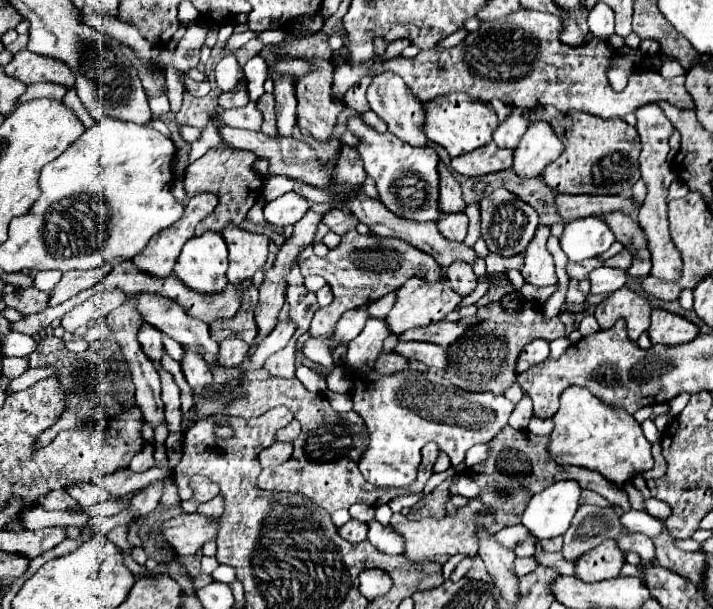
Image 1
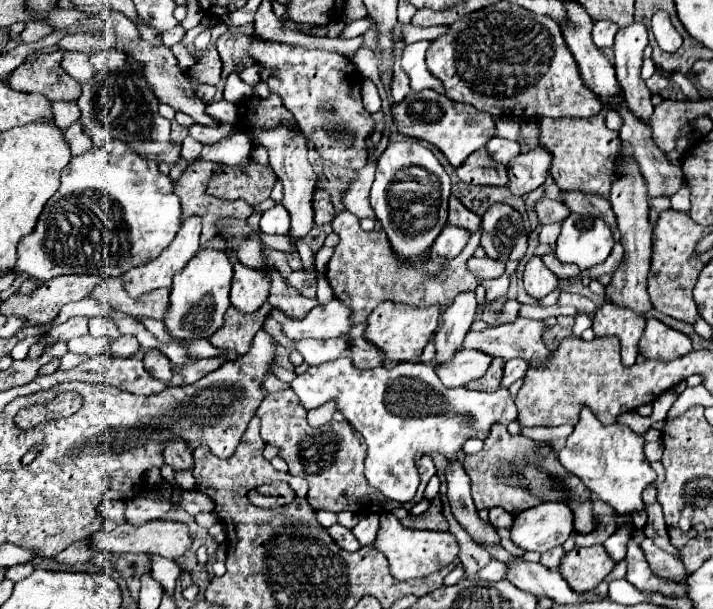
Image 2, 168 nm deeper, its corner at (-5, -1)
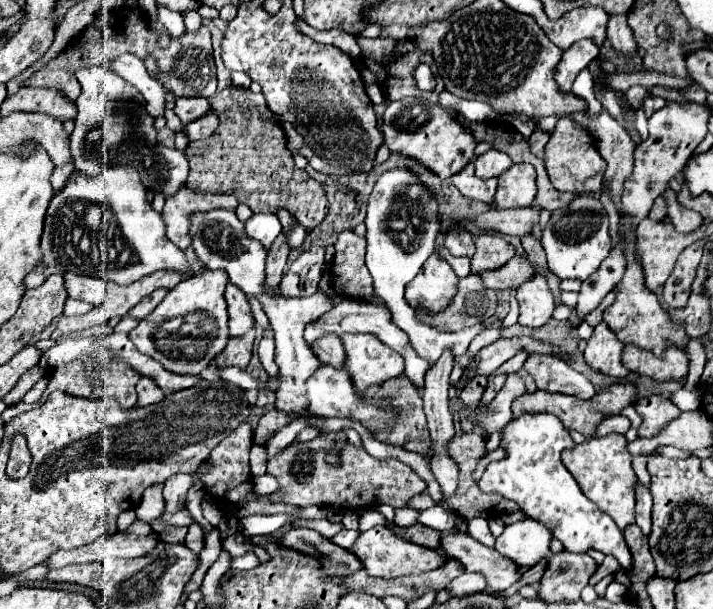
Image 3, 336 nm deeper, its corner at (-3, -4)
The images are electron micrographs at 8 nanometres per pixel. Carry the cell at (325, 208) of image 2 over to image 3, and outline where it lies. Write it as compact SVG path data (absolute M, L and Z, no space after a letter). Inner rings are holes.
M224 88L208 98L212 112L218 114L220 126L218 130L206 138L190 142L186 148L186 156L190 162L190 176L186 186L194 192L210 192L210 194L234 194L240 204L246 204L252 212L276 212L276 208L286 208L306 230L316 228L328 212L328 202L324 194L324 186L306 174L306 170L296 168L292 160L292 152L288 150L288 138L280 126L280 122L270 114L268 104L262 94L254 94L248 88Z

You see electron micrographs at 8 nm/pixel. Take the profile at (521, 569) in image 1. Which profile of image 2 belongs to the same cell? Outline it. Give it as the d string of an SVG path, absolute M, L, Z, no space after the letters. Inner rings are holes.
M492 559L484 569L478 571L478 577L484 581L502 581L506 577L506 565L498 559Z

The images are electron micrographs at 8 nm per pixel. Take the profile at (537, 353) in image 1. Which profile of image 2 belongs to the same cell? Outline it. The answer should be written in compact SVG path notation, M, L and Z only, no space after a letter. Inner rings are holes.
M510 359L504 363L504 375L502 375L502 387L510 387L516 379L524 377L528 369L528 363L524 363L522 359Z

